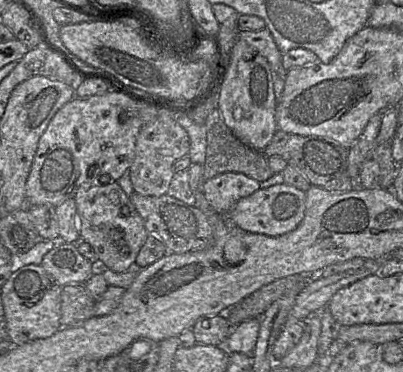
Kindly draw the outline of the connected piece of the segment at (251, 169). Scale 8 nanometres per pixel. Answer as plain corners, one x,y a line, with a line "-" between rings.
219,108
212,110
205,121
207,147
202,179
207,181
226,172
242,173
258,182
269,179
274,173
268,166
267,157
242,143
226,126

